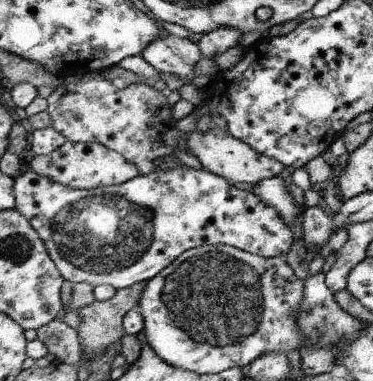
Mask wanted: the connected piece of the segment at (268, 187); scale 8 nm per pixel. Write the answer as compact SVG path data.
M278 175L258 181L250 193L257 195L262 203L270 205L278 213L282 223L290 229L304 209L300 209L292 202L292 197L285 189L285 186L284 179Z

